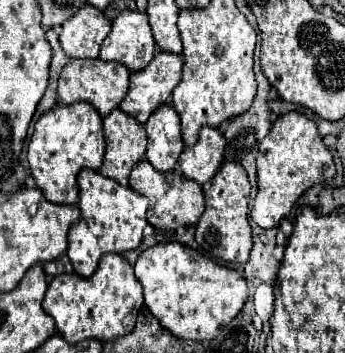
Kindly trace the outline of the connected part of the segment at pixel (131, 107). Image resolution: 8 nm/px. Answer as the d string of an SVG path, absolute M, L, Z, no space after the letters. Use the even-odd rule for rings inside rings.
M158 53L152 63L142 69L130 73L130 89L120 103L120 109L146 123L152 111L166 103L172 95L172 89L178 85L182 77L182 57L176 53Z

